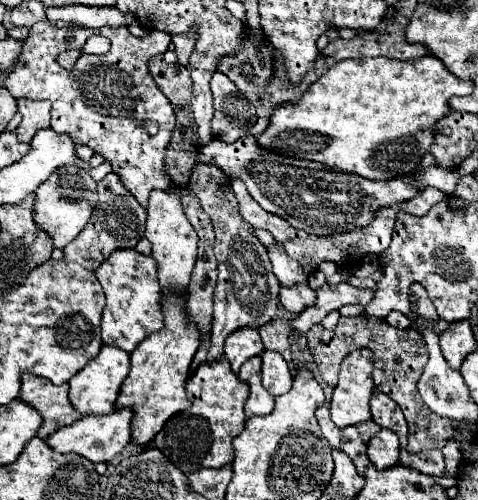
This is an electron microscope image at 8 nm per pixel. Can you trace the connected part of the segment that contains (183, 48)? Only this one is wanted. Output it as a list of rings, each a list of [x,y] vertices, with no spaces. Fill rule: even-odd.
[[[187,32],[187,34],[177,34],[173,36],[173,44],[175,44],[175,52],[177,52],[177,62],[181,66],[189,64],[189,56],[195,48],[195,32]]]

